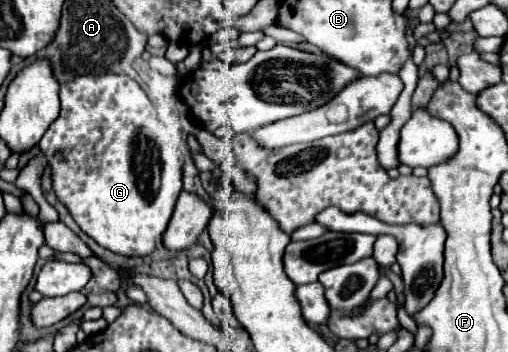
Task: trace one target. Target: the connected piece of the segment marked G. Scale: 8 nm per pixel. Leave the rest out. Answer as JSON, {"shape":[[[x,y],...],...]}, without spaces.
{"shape":[[[76,76],[72,82],[60,86],[58,96],[60,116],[38,142],[38,148],[46,156],[58,156],[64,150],[64,156],[58,158],[60,162],[50,162],[52,188],[58,200],[68,208],[76,224],[100,246],[124,256],[148,256],[158,248],[160,236],[172,218],[178,194],[182,192],[180,138],[168,132],[156,118],[150,98],[140,84],[128,76]]]}

